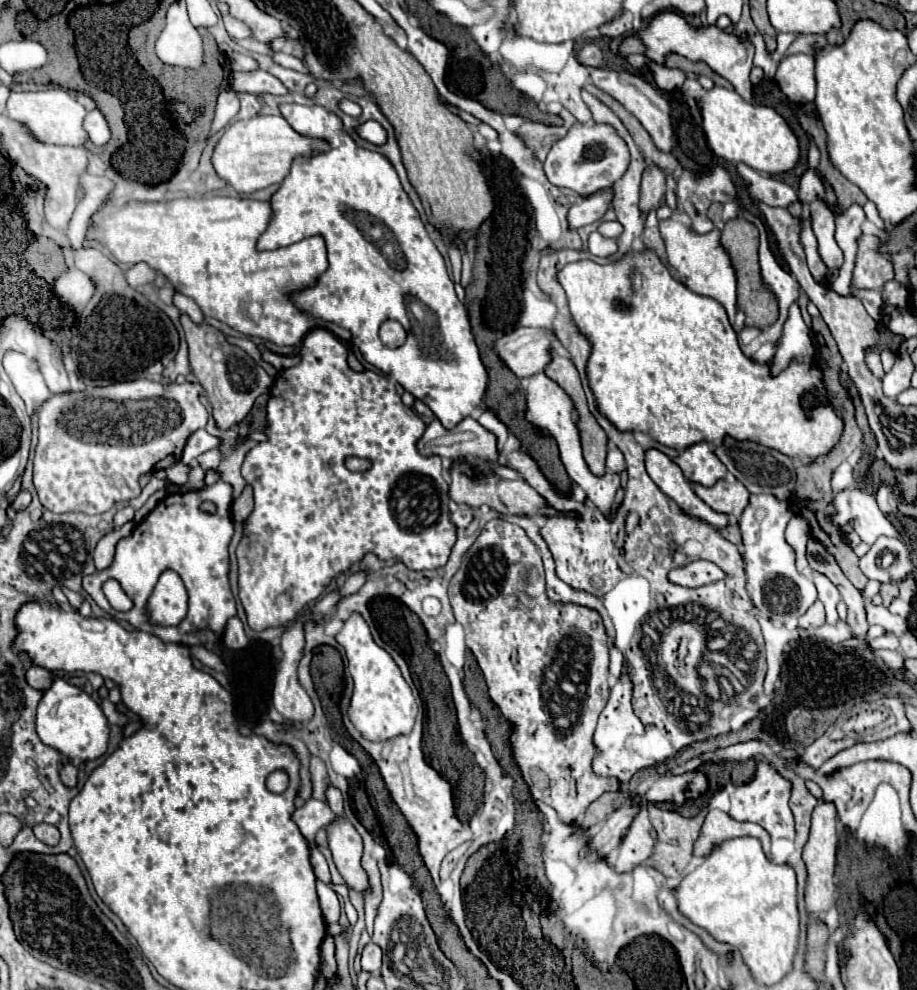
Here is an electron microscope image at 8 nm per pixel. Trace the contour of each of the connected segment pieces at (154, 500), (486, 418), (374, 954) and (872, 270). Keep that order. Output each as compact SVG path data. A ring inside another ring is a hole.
M161 489L161 491L153 493L153 495L147 499L147 503L145 503L137 513L135 513L135 523L139 523L139 521L141 521L141 519L143 519L143 517L145 517L145 515L147 515L147 513L149 513L149 511L151 511L151 509L153 509L153 507L163 499L163 497L165 497L165 495L167 495L167 491L165 491L165 489Z
M481 409L481 413L477 415L477 421L479 421L485 429L489 429L491 433L497 435L499 445L501 445L501 449L503 449L503 445L505 445L505 441L507 441L507 425L497 417L497 413L495 413L495 411L489 411L489 409Z
M377 943L365 945L363 955L361 955L361 967L363 967L363 971L371 971L371 973L379 971L381 969L381 961L383 961L381 947Z
M861 235L857 239L857 257L853 269L853 285L857 289L879 291L887 281L895 279L893 263L879 249L883 239L877 235Z

